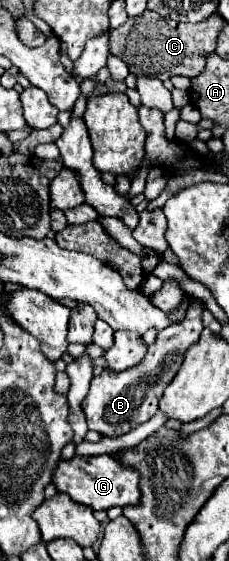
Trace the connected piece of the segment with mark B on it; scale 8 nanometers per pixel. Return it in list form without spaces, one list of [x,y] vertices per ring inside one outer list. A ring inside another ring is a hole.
[[[195,301],[181,323],[169,325],[167,329],[157,333],[155,343],[149,345],[147,355],[133,369],[125,369],[121,373],[113,373],[111,369],[105,369],[101,375],[93,377],[89,393],[81,403],[89,429],[95,429],[105,437],[117,437],[129,433],[133,427],[145,423],[157,413],[163,389],[171,383],[171,377],[175,377],[177,369],[181,367],[183,355],[189,349],[189,345],[193,345],[203,331],[201,313],[203,313],[203,303]]]

